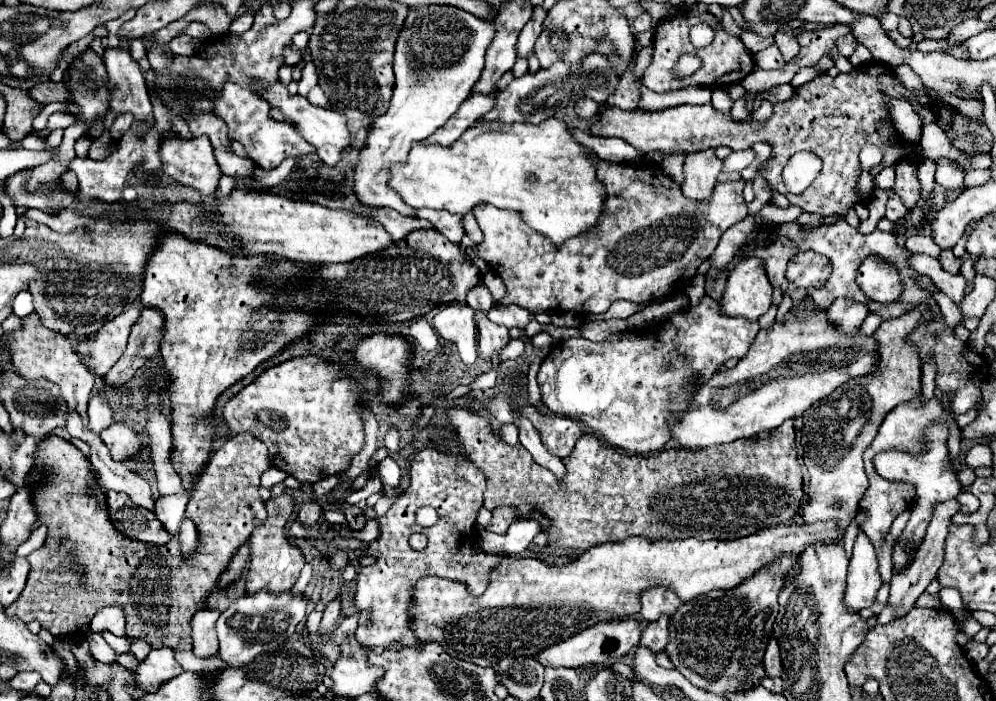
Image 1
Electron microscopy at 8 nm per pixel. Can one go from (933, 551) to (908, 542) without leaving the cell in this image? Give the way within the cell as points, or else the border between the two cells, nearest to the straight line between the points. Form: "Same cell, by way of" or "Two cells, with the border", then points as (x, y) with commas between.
Two cells, with the border (894, 572), (903, 572), (912, 565), (915, 553), (917, 553), (921, 543), (924, 541), (928, 524), (932, 519), (933, 509)

